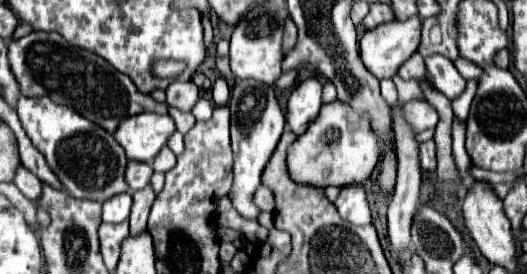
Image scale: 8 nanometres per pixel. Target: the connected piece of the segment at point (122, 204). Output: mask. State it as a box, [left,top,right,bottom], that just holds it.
[102,194,132,224]

